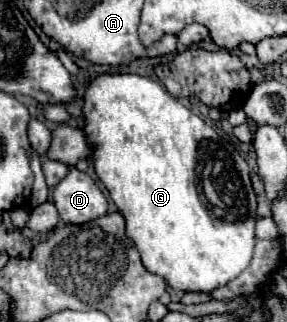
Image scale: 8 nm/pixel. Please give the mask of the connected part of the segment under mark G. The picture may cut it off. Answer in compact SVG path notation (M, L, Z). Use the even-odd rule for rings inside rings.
M103 74L97 80L93 80L85 92L85 104L83 104L83 114L85 114L85 134L87 140L93 144L93 160L95 160L95 172L99 176L99 180L105 184L105 188L109 190L113 202L117 204L117 208L121 210L121 214L127 220L127 236L135 242L143 266L151 272L157 274L161 278L167 280L167 284L173 290L179 292L213 292L225 284L229 284L231 280L235 280L249 264L253 258L253 248L255 248L255 220L257 220L257 200L255 200L255 192L249 180L249 168L247 162L241 158L241 154L231 146L231 142L223 140L213 126L205 124L199 116L195 116L189 108L185 108L177 98L173 98L169 92L165 92L165 88L145 76L137 76L137 74Z

